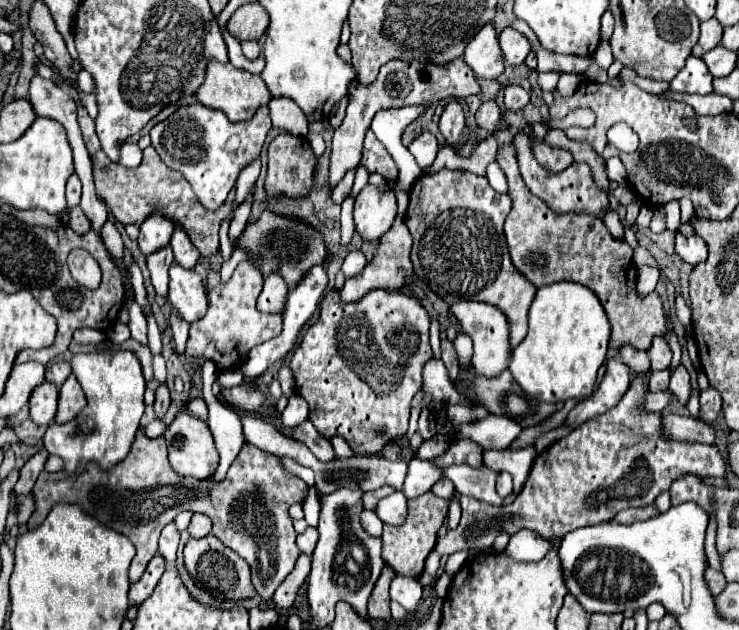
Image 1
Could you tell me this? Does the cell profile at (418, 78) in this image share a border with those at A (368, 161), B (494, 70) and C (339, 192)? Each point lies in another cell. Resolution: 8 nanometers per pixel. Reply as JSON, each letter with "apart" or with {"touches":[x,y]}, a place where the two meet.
{"A":{"touches":[362,145]},"B":{"touches":[470,67]},"C":{"touches":[342,177]}}

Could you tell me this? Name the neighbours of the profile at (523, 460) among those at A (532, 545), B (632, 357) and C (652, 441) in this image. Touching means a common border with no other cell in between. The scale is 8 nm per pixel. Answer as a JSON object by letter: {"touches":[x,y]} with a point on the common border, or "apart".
{"A":"apart","B":"apart","C":{"touches":[527,476]}}

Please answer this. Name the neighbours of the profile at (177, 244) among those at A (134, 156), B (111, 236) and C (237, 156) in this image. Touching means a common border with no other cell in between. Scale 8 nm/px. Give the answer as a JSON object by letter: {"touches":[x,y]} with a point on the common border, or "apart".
{"A":"apart","B":"apart","C":"apart"}

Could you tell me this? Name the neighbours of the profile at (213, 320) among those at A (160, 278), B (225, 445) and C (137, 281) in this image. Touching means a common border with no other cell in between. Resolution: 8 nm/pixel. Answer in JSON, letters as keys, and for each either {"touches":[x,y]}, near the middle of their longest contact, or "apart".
{"A":"apart","B":{"touches":[213,365]},"C":"apart"}

